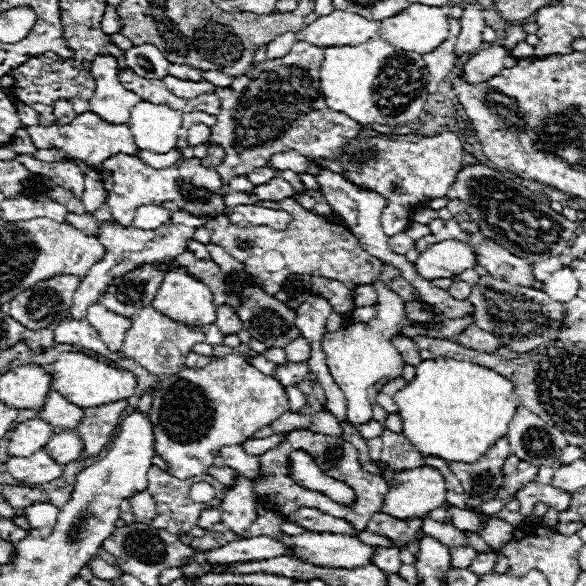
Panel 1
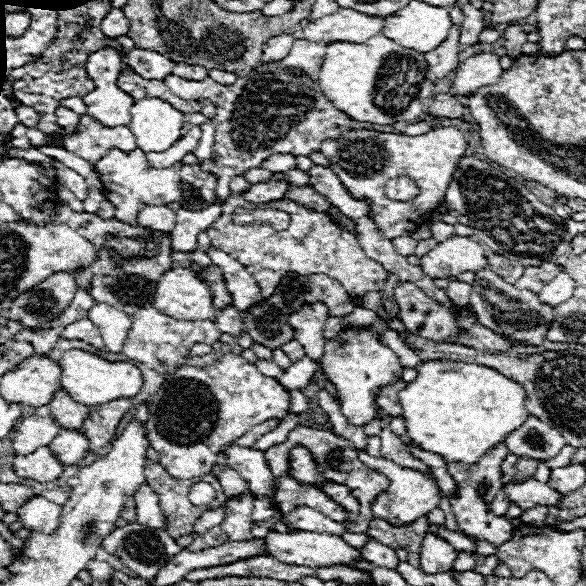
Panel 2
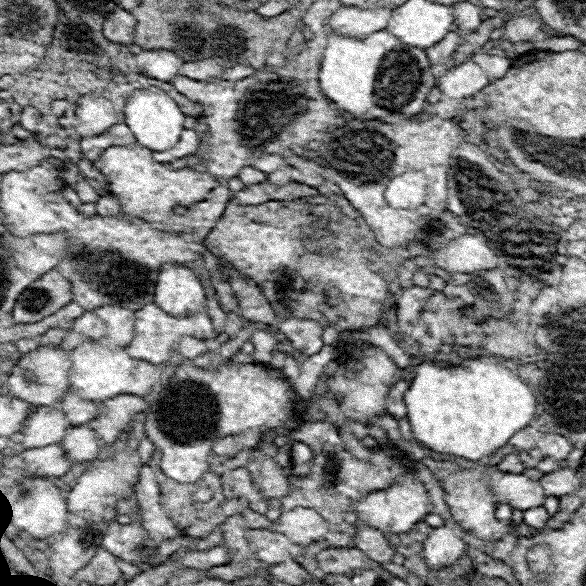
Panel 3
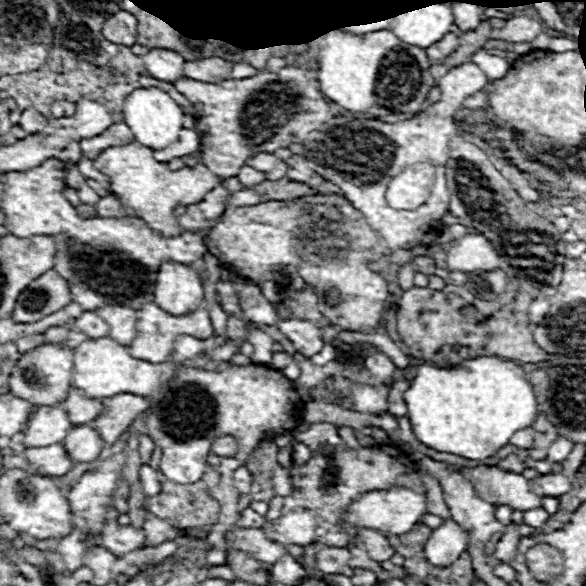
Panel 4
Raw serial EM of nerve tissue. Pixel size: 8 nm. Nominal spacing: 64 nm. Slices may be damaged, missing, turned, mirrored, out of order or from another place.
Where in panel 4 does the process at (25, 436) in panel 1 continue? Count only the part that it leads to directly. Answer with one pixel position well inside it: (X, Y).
(51, 424)

